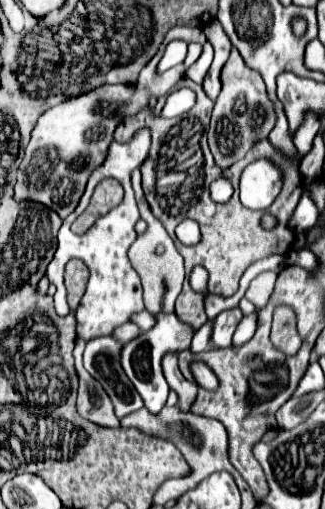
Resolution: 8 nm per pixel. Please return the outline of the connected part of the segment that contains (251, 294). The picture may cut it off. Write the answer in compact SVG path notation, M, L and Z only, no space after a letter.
M267 271L267 273L261 273L259 277L255 277L245 293L245 297L255 305L255 307L263 307L269 303L271 295L273 295L273 287L275 287L275 279L277 279L277 273L273 271Z

